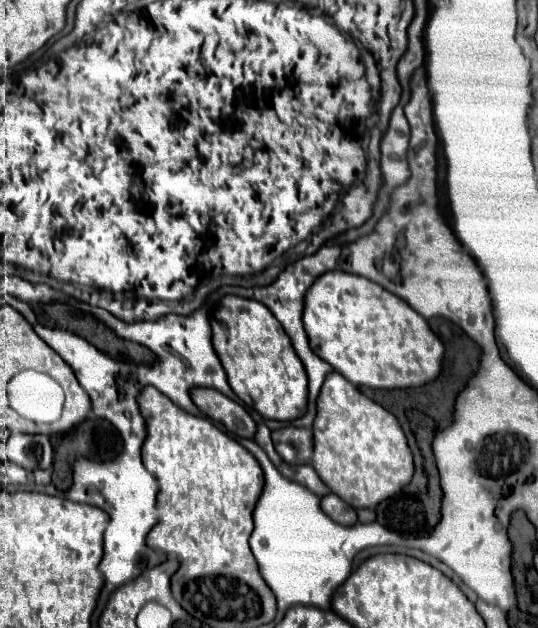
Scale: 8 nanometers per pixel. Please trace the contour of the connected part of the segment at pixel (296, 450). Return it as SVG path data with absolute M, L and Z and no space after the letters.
M287 426L271 432L273 446L287 464L309 464L313 452L313 434L309 428Z

